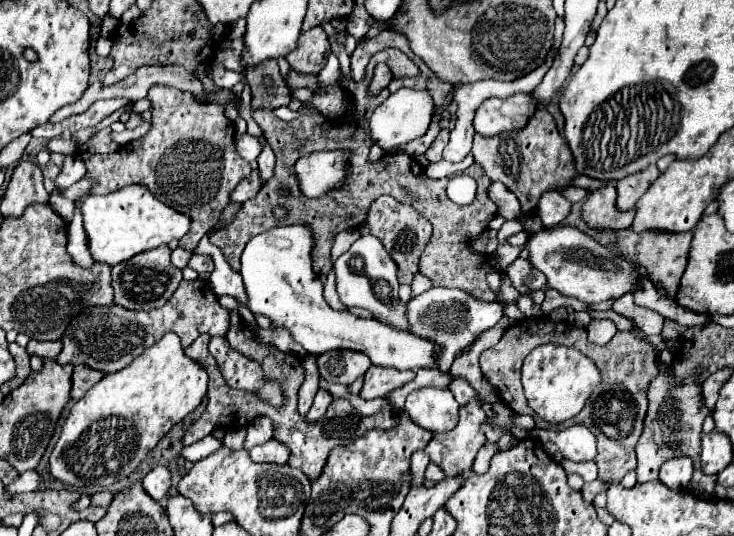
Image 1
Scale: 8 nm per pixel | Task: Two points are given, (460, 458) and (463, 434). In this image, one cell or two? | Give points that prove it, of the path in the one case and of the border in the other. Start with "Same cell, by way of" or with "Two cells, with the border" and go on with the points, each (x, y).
Same cell, by way of (461, 446)

